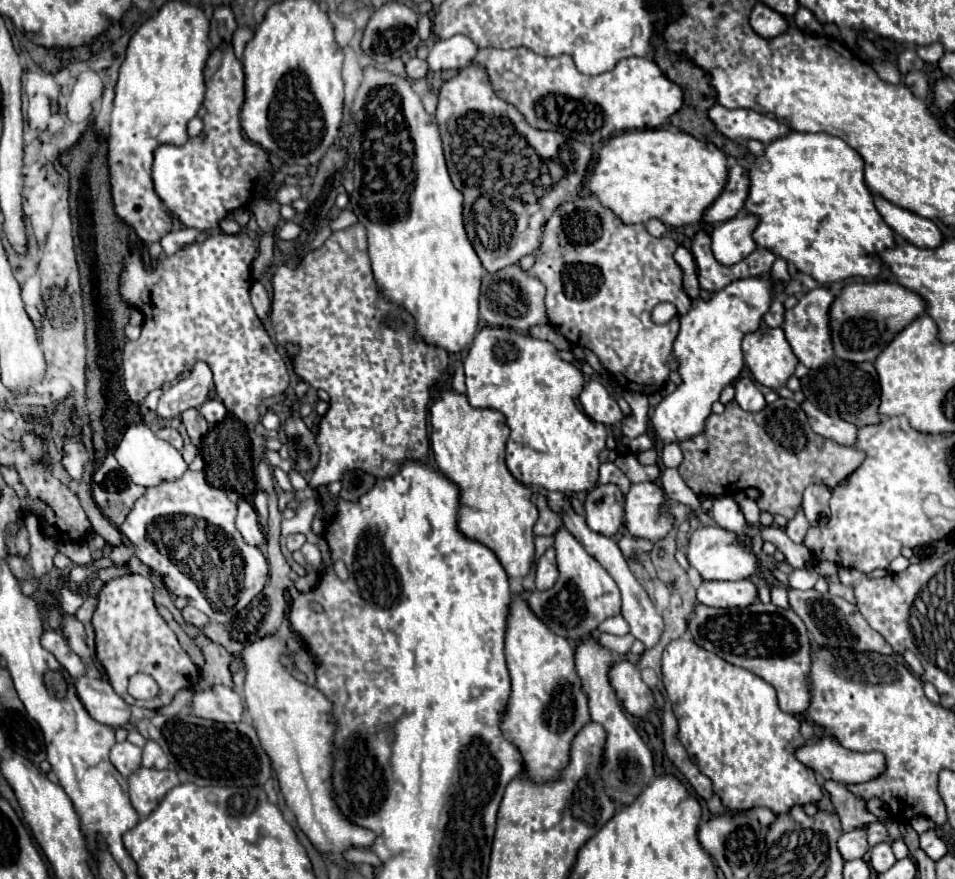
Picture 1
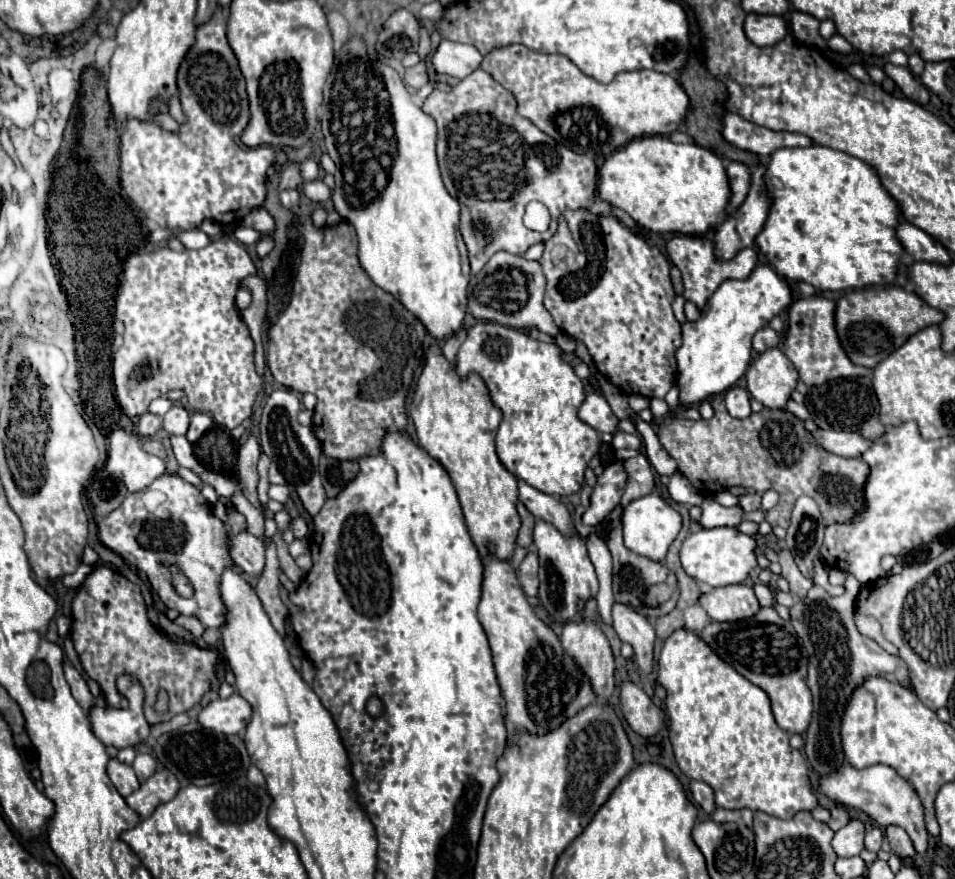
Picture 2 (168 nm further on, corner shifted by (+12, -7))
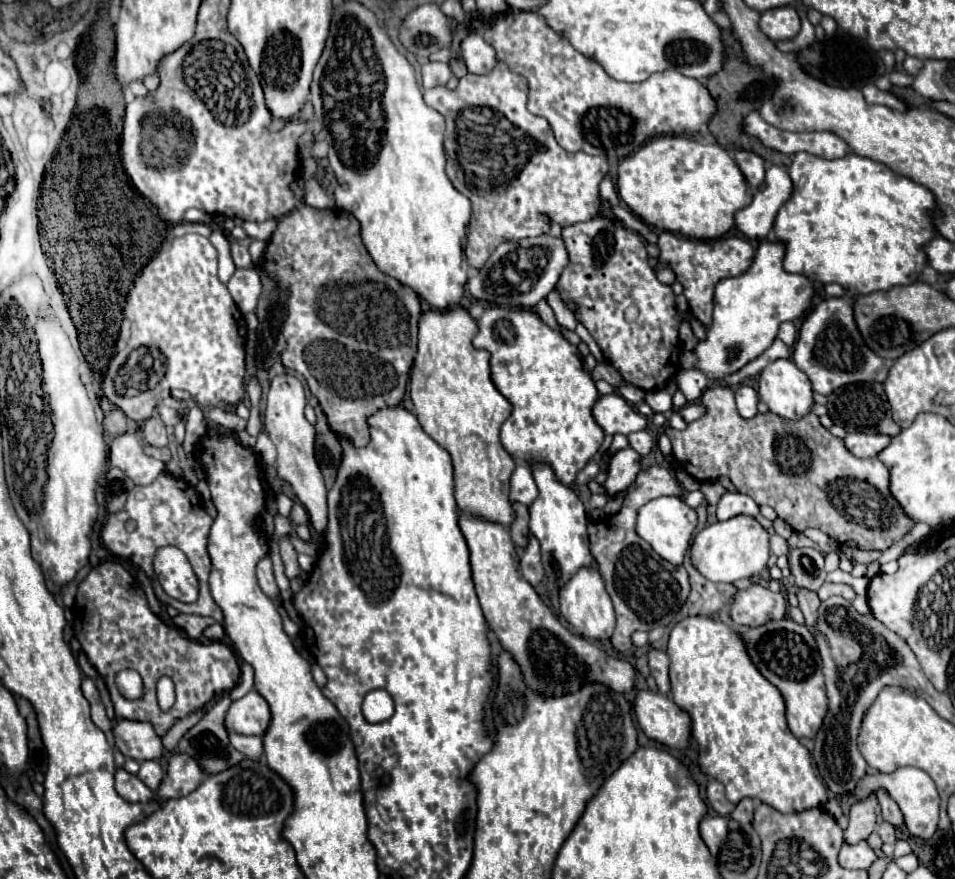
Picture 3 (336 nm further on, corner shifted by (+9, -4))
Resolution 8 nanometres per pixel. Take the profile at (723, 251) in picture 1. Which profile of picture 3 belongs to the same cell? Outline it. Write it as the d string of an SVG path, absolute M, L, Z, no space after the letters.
M769 166L765 180L757 188L753 202L735 214L735 226L753 240L763 240L773 228L777 210L791 196L793 184L785 168Z

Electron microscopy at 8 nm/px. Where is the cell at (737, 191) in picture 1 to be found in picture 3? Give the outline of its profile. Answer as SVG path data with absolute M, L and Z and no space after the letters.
M745 150L735 152L733 158L735 158L739 170L743 172L749 188L751 188L751 190L757 190L759 184L763 182L763 178L765 178L765 166L763 166L765 162L763 162L763 158L759 158L759 156L753 154L753 152L745 152Z

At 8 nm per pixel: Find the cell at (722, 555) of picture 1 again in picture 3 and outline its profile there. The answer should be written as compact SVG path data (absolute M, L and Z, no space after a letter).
M735 516L725 522L715 522L703 528L691 544L693 566L713 582L737 582L741 578L757 576L765 570L769 560L769 534L755 520L747 516Z

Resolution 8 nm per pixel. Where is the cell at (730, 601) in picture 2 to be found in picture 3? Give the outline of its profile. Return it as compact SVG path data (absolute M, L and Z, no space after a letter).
M759 584L739 588L729 606L729 618L737 626L761 626L763 622L785 618L785 614L787 604L783 594L775 594Z

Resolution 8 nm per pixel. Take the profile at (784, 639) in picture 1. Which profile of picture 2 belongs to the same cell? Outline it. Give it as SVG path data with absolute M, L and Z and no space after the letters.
M772 607L760 609L752 619L736 623L708 623L698 633L728 665L732 665L748 681L764 689L772 701L776 723L788 731L802 735L812 719L812 693L806 685L806 649L796 631Z

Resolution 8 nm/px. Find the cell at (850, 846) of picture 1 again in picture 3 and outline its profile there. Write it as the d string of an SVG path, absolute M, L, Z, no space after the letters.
M875 796L859 800L851 806L849 826L843 832L845 844L857 844L857 842L867 840L871 836L871 832L875 830L875 810L877 810L877 798Z

